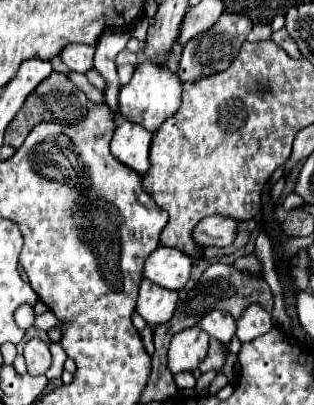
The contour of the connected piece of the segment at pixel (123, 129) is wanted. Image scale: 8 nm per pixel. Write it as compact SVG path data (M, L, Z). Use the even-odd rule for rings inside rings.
M122 121L114 131L110 151L126 167L134 169L138 175L146 175L150 169L150 159L148 159L150 141L152 141L150 131L146 131L136 123Z

